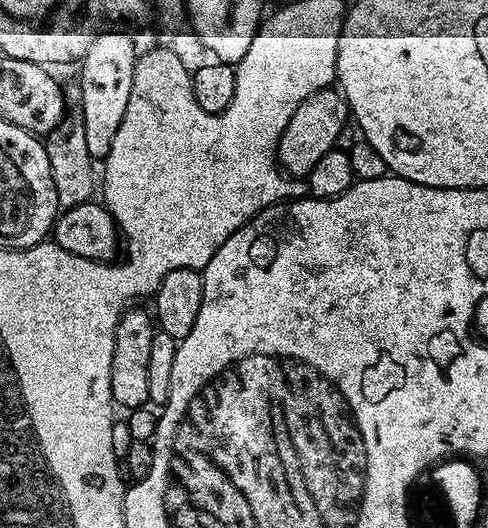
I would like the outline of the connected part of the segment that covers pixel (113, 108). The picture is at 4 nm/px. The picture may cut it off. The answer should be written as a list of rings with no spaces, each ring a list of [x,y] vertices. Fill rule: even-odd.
[[[107,31],[99,33],[80,58],[82,70],[78,73],[76,88],[84,123],[84,139],[88,143],[88,151],[96,159],[106,158],[116,131],[120,131],[120,123],[124,123],[124,111],[128,111],[139,56],[139,50],[134,50],[134,41],[126,31]]]

